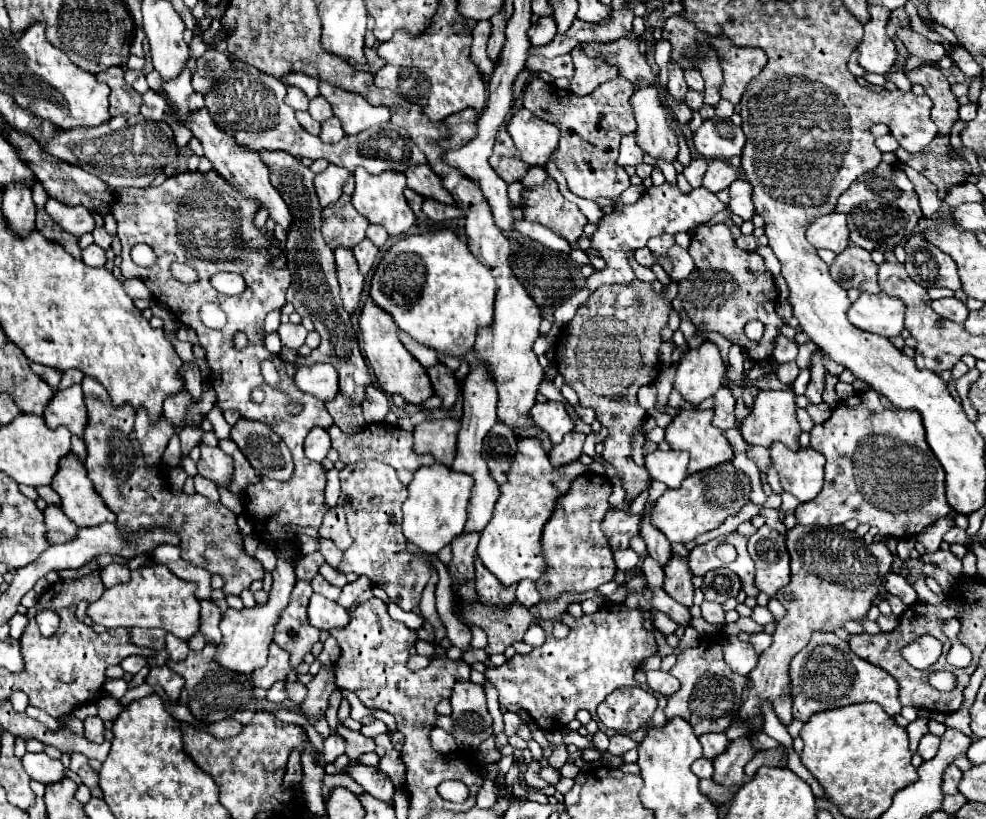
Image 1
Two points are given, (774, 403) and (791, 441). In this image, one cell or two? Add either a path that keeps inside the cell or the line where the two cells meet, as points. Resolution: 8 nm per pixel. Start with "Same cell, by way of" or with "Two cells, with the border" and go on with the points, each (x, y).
Same cell, by way of (782, 421)

